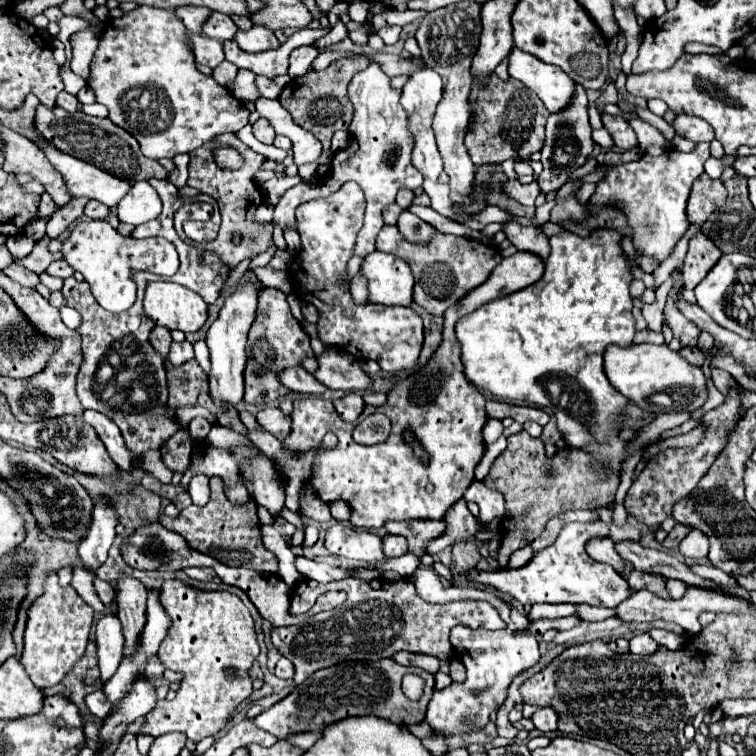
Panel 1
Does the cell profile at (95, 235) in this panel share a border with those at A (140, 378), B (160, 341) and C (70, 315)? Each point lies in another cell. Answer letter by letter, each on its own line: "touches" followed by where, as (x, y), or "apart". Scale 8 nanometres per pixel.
A: touches (108, 309)
B: apart
C: apart

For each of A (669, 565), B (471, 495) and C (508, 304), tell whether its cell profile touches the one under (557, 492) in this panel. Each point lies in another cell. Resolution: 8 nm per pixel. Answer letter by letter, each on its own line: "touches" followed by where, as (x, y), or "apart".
A: apart
B: touches (499, 493)
C: touches (583, 452)

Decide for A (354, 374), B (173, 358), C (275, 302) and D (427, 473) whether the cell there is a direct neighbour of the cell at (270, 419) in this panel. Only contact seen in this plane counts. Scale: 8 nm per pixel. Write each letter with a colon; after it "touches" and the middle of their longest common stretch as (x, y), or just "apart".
A: apart
B: apart
C: touches (267, 404)
D: touches (289, 428)

